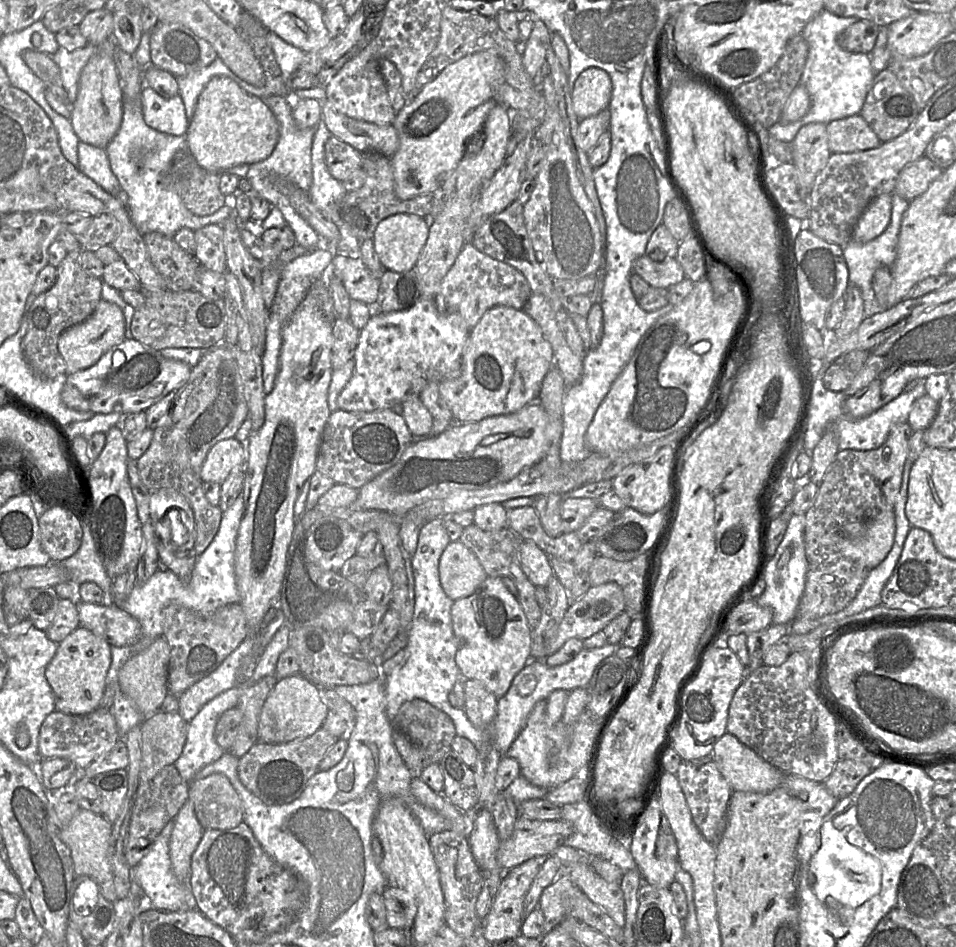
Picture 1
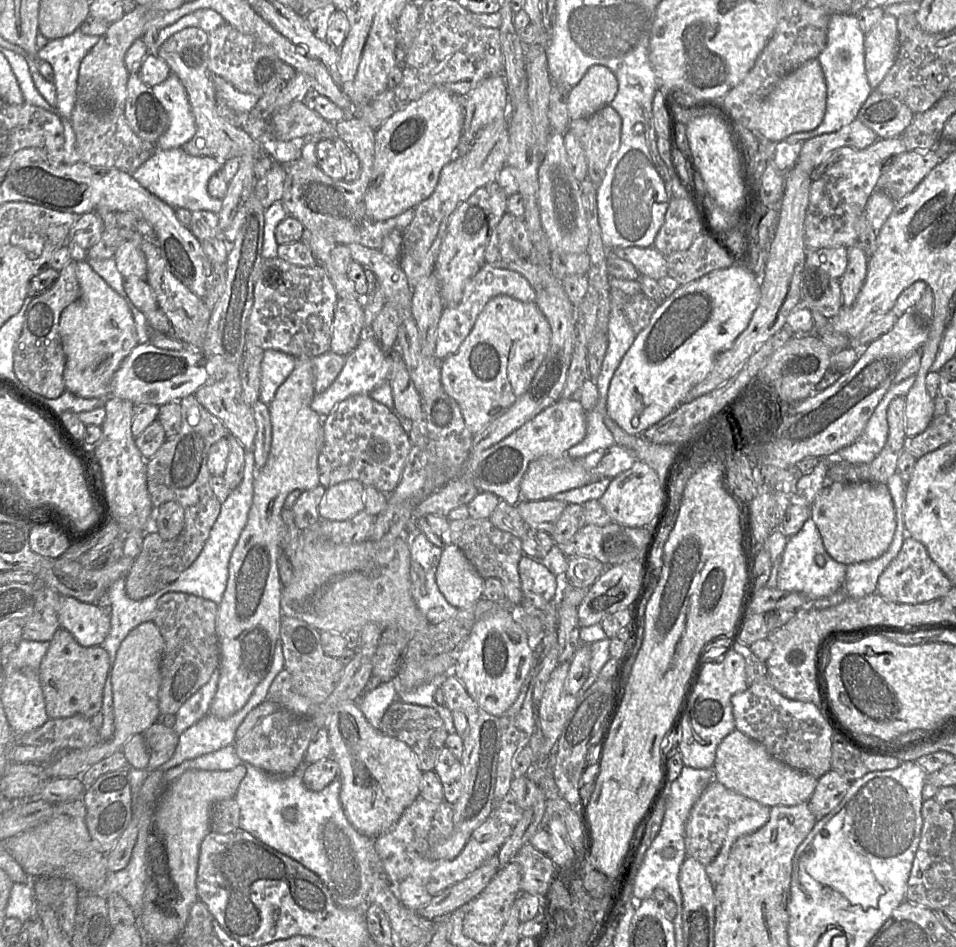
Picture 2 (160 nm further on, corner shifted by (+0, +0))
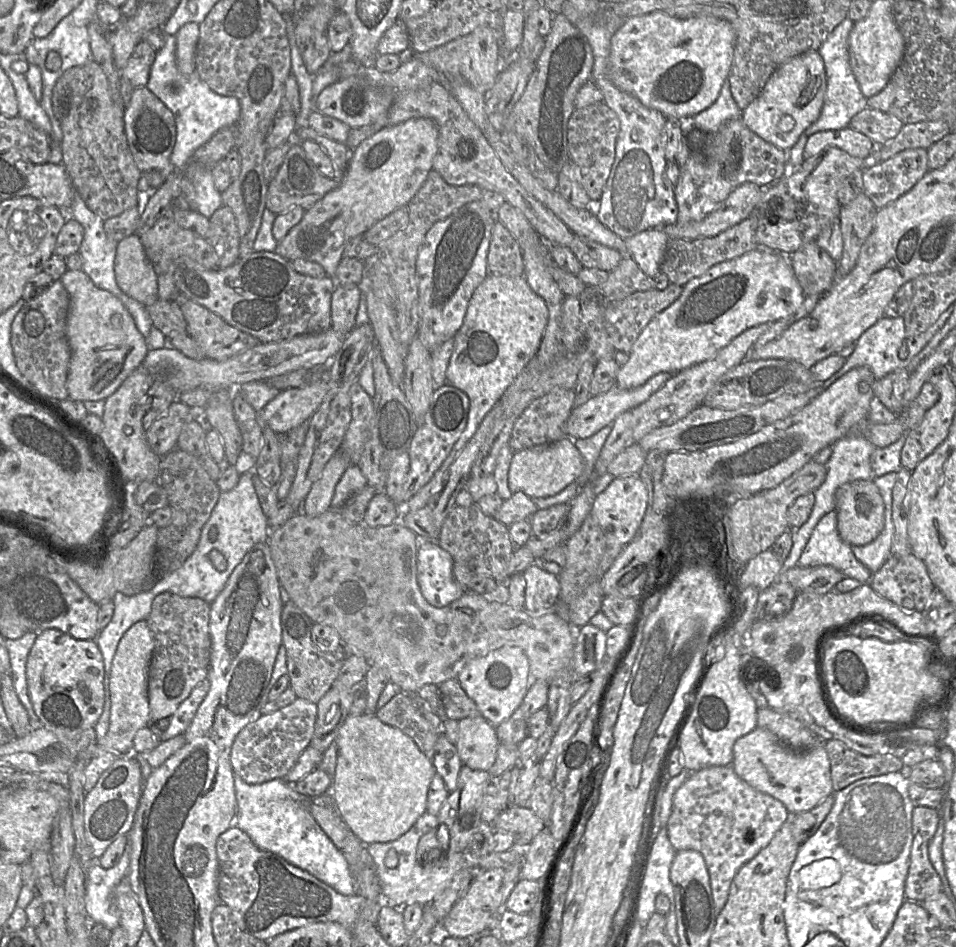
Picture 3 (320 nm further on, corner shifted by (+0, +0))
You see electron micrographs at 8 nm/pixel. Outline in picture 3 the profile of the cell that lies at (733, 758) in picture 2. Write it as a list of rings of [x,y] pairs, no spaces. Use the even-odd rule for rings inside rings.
[[[757,727],[735,742],[731,767],[748,785],[779,800],[790,815],[809,811],[834,794],[830,760],[823,745],[805,752],[793,751],[764,728]]]

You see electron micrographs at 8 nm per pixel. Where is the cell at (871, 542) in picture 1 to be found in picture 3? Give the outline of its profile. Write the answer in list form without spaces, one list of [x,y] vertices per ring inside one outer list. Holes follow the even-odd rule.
[[[856,480],[841,485],[835,494],[837,530],[842,540],[851,546],[873,542],[884,529],[884,502],[873,480]]]

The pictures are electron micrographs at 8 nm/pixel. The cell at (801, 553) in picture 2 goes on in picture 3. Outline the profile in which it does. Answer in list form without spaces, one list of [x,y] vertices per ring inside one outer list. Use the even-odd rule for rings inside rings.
[[[835,510],[825,514],[814,528],[799,560],[801,567],[832,566],[845,577],[869,583],[873,573],[853,554],[837,530]]]

